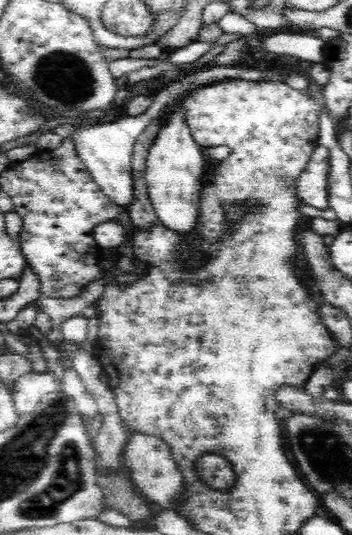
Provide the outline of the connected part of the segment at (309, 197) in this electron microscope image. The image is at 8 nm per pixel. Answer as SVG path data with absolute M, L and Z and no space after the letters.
M318 145L310 158L310 162L298 178L298 200L324 210L329 207L328 174L330 174L330 151L328 147Z

